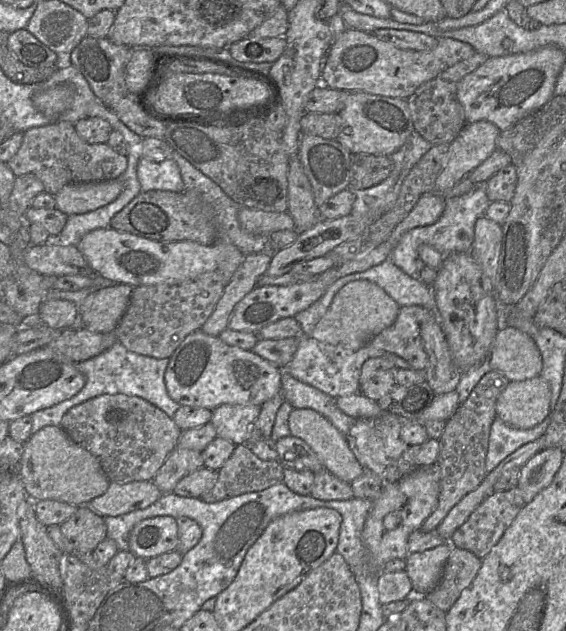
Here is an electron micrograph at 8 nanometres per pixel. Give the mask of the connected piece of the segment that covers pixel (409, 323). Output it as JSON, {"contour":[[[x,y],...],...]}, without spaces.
{"contour":[[[420,305],[401,306],[394,323],[372,337],[367,345],[405,359],[416,371],[425,371],[428,355],[421,338],[421,324],[435,314]]]}

